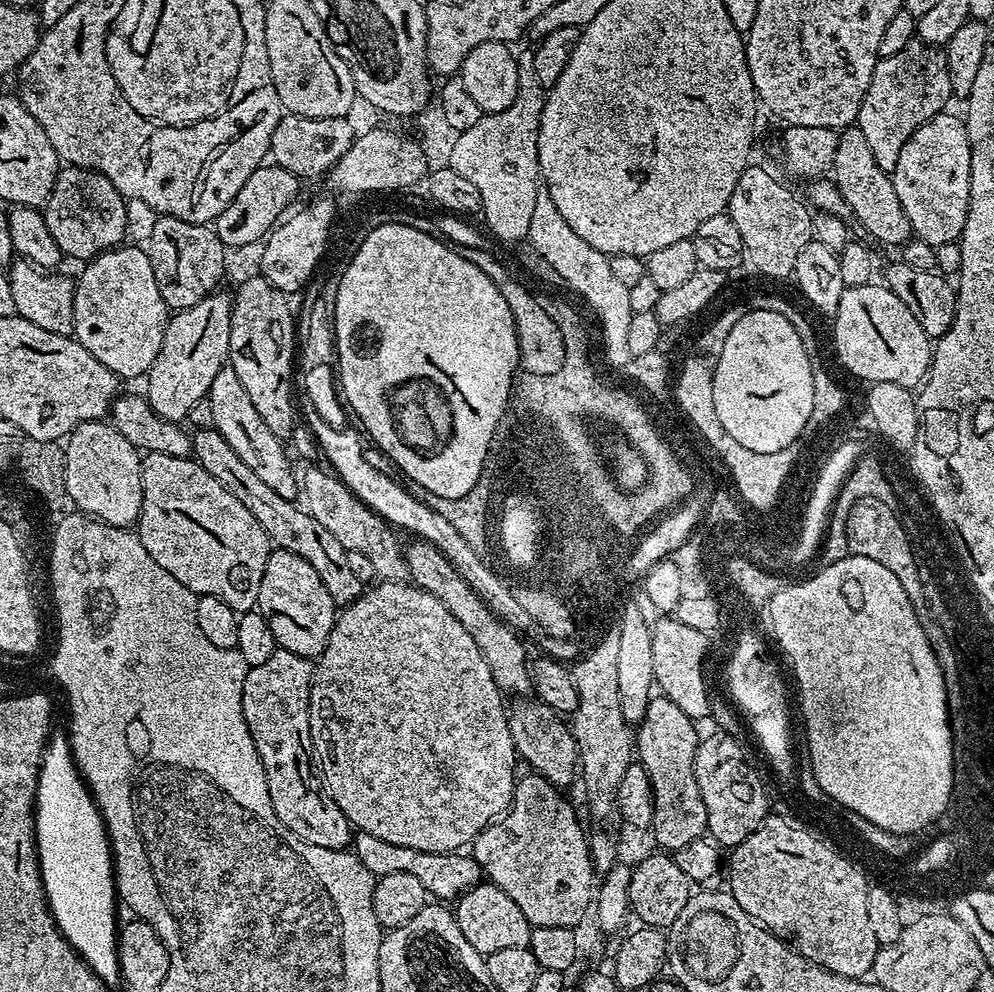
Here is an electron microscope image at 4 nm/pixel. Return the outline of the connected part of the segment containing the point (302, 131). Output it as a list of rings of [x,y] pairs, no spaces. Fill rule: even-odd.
[[[285,115],[278,122],[272,135],[270,160],[275,167],[284,168],[301,178],[331,173],[332,167],[350,150],[356,141],[357,129],[352,129],[351,119],[306,118],[305,116]]]

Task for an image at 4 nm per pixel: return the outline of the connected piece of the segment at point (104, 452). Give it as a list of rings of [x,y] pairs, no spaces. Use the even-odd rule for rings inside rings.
[[[103,419],[79,424],[67,437],[64,458],[66,490],[83,515],[115,528],[131,529],[139,521],[144,493],[140,473],[142,456],[117,428]]]

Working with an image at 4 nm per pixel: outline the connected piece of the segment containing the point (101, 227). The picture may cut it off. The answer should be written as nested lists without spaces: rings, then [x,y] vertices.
[[[61,167],[56,185],[43,209],[44,221],[65,257],[73,256],[87,262],[99,252],[107,252],[125,243],[127,232],[127,206],[124,196],[106,178],[86,168]]]

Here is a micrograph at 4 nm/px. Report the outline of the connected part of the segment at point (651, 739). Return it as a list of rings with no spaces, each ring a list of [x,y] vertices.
[[[656,694],[648,701],[648,709],[643,720],[638,725],[634,736],[634,748],[638,753],[638,763],[645,768],[653,796],[653,820],[650,827],[651,834],[656,835],[656,840],[661,844],[661,849],[675,850],[693,842],[700,835],[707,833],[708,819],[706,818],[706,802],[702,802],[702,790],[698,790],[698,778],[694,772],[696,758],[697,725],[674,702],[670,702],[663,694]]]

